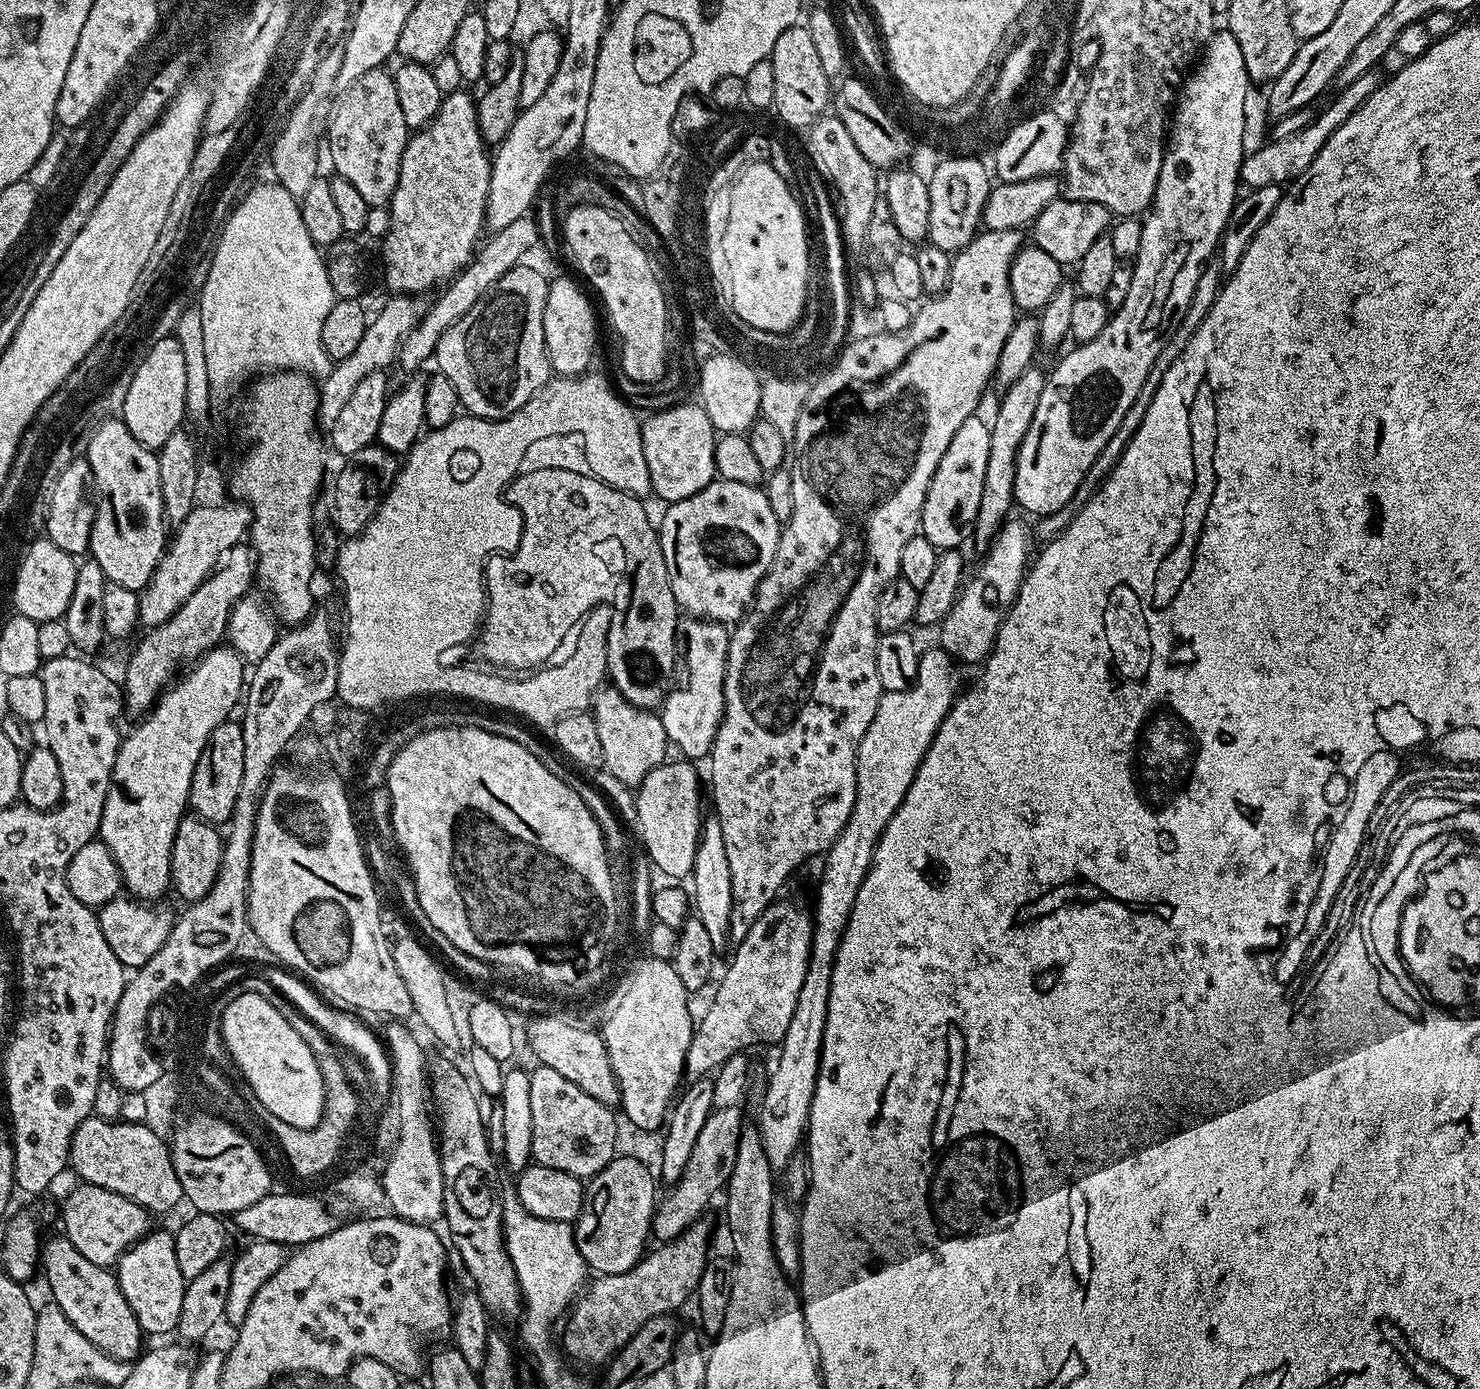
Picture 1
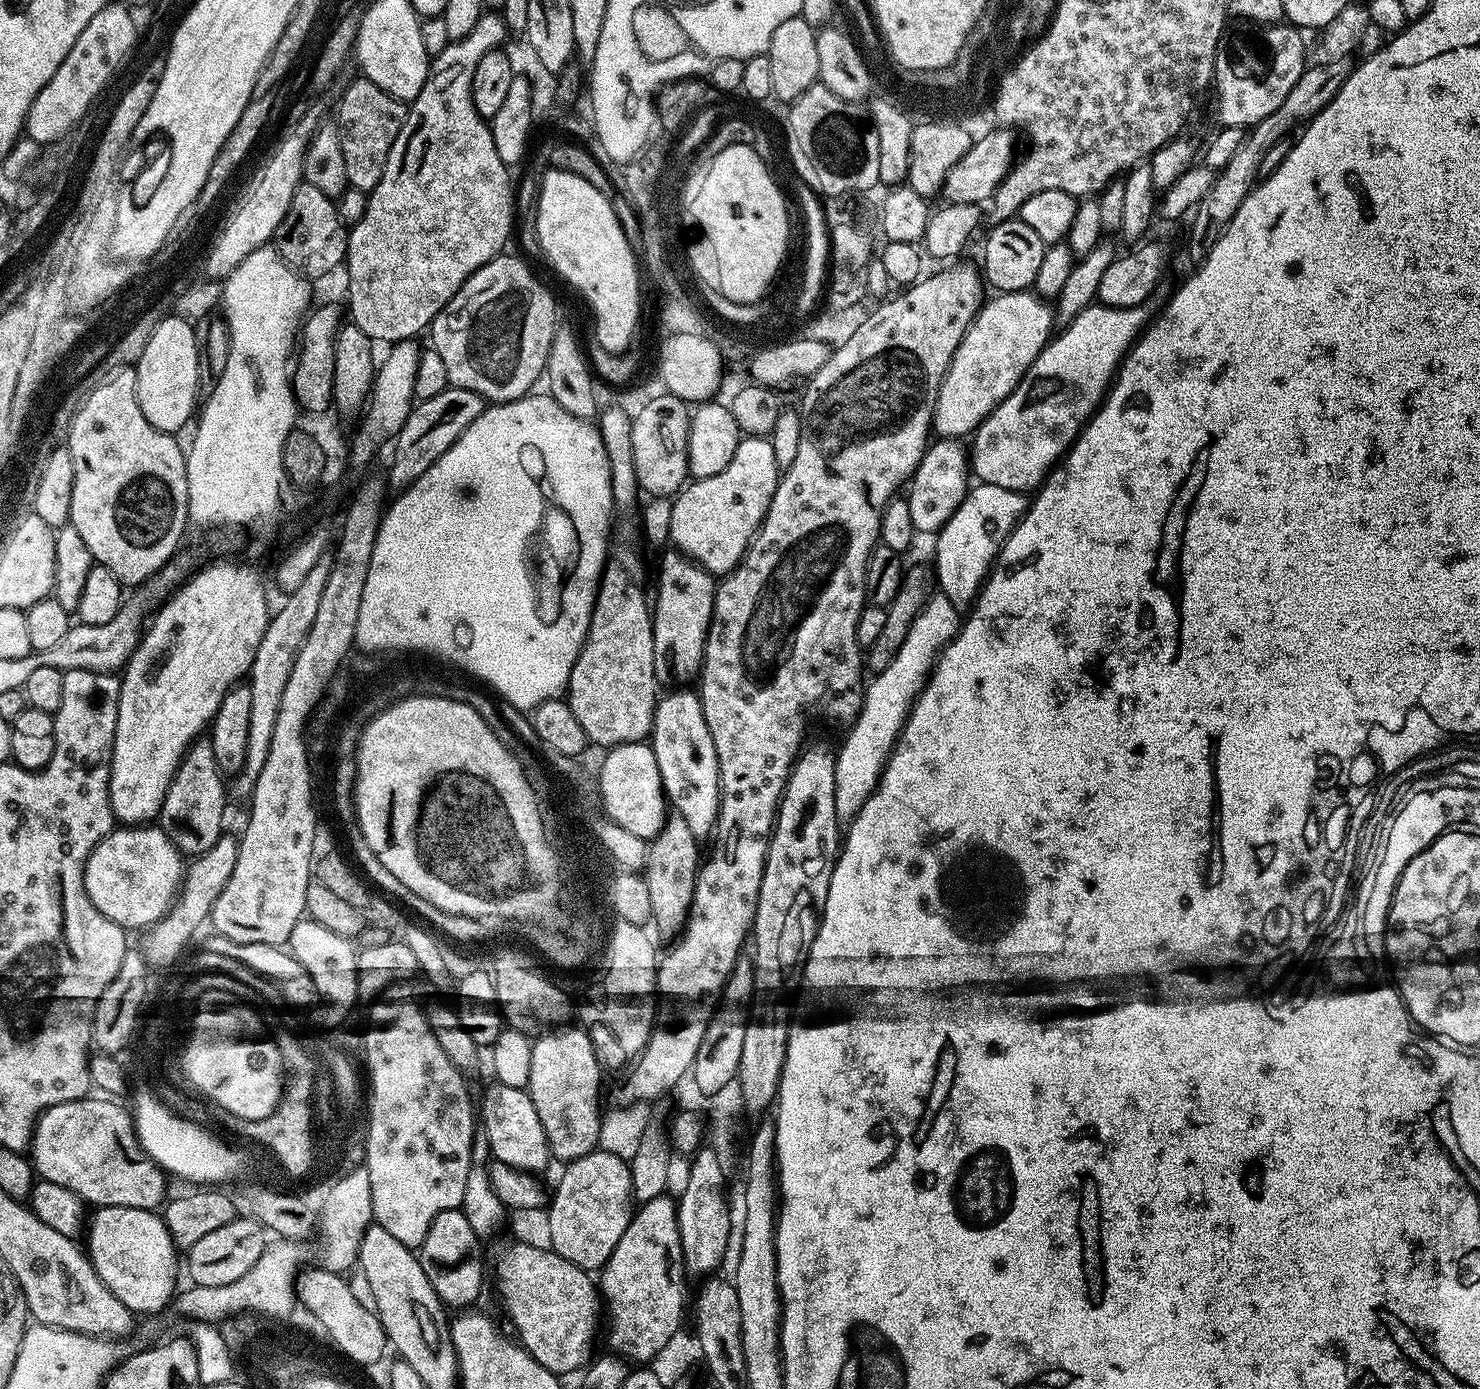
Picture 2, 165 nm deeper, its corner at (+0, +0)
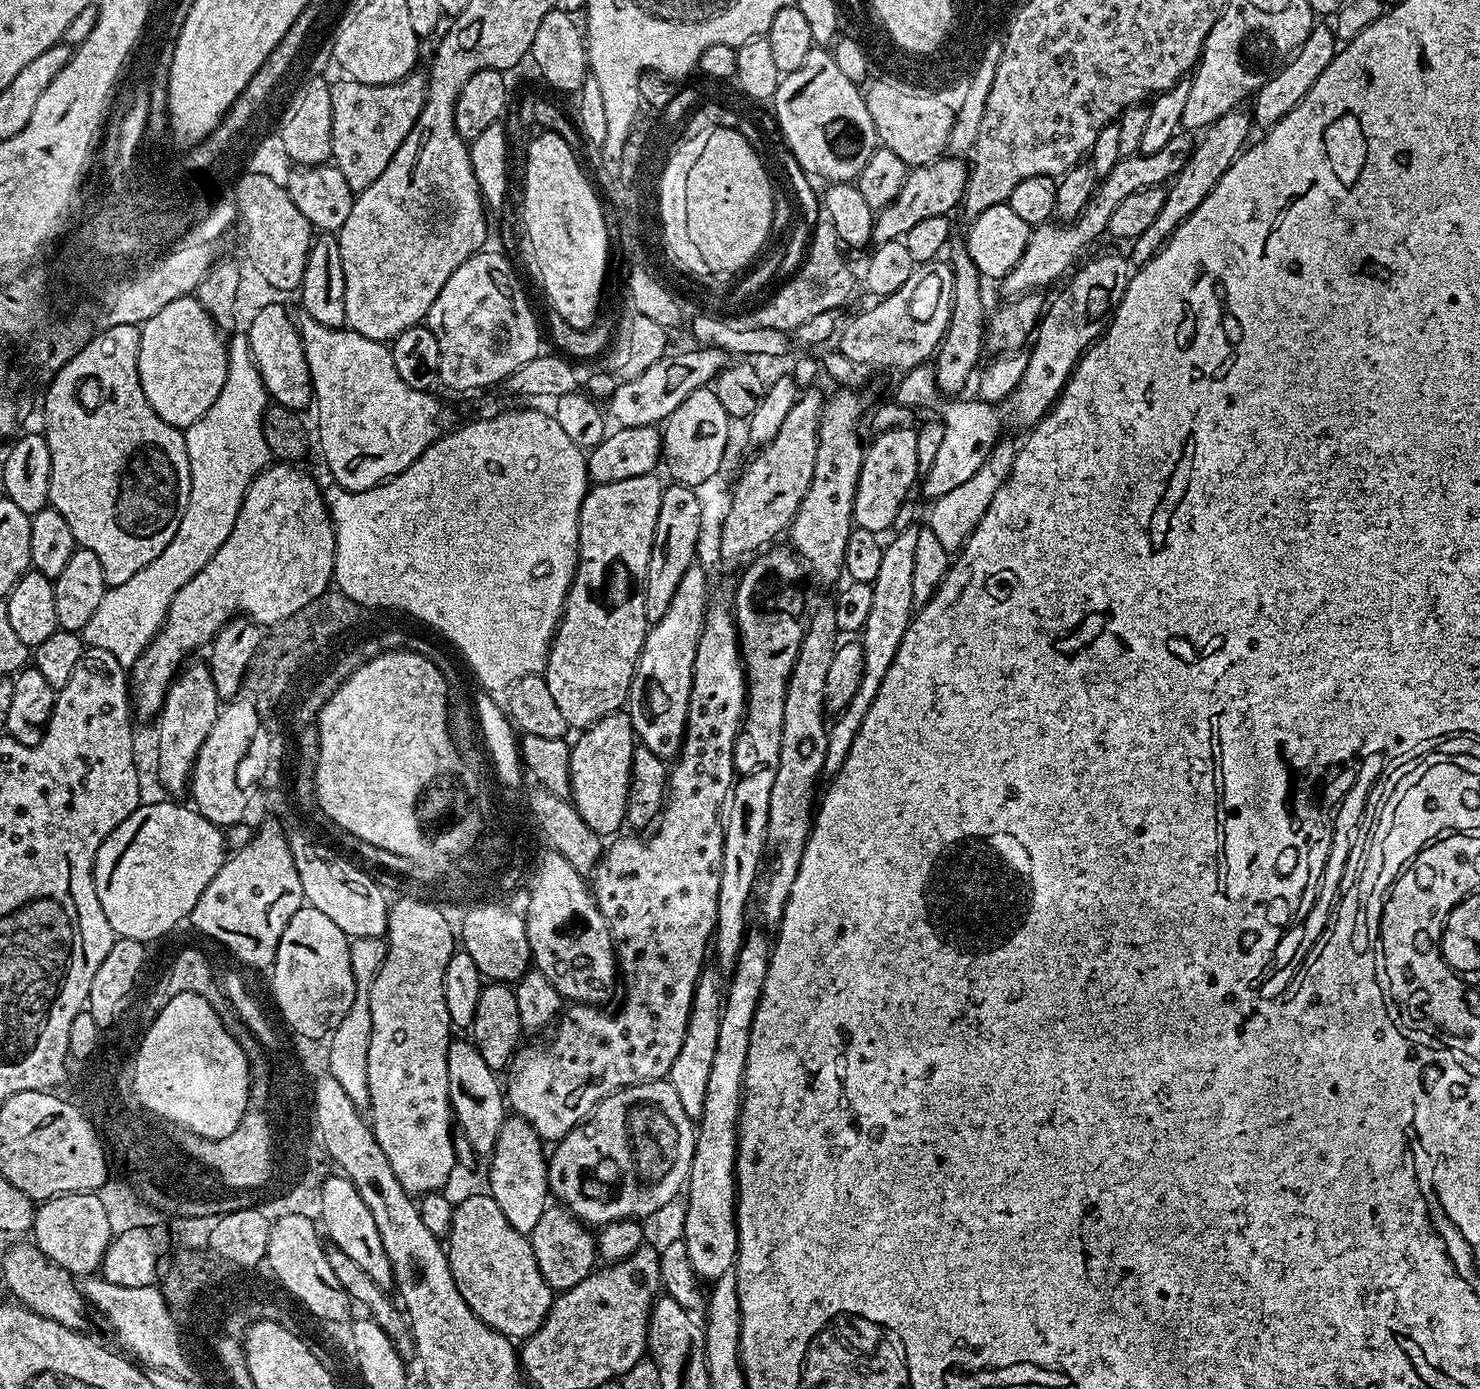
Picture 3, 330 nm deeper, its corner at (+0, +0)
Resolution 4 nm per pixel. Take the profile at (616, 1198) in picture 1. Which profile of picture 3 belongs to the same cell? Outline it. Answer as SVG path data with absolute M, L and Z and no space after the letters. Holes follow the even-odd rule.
M563 1206L545 1208L538 1226L530 1234L534 1258L554 1290L567 1290L578 1286L591 1276L598 1263L597 1237ZM556 1207L556 1208L555 1208ZM596 1264L596 1265L595 1265Z

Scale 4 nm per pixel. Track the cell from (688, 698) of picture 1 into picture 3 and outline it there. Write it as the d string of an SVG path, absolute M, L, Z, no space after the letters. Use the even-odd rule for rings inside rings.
M669 483L662 494L662 506L658 510L658 526L654 530L652 553L648 563L648 577L644 587L644 605L649 625L659 623L670 610L670 600L682 582L686 570L693 567L696 560L696 543L698 542L701 507L698 506L696 489L684 484Z

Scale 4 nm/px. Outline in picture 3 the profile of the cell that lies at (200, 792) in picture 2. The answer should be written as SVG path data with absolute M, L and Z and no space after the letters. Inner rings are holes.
M207 663L191 664L168 687L164 707L158 714L160 733L156 736L156 776L172 798L180 798L183 792L185 795L189 791L196 759L222 711L222 701L218 690L214 690L214 678Z

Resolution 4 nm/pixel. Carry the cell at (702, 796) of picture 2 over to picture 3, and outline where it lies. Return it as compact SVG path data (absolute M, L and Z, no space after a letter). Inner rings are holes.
M699 566L686 570L678 590L674 592L674 598L670 600L670 610L659 623L649 627L628 691L626 711L635 739L665 762L679 757L680 747L684 744L684 731L688 728L694 658L704 629L704 616L710 607L708 582L710 576Z

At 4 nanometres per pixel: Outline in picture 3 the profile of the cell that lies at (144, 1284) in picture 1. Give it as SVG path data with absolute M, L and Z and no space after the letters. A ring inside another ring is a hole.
M75 1192L43 1201L36 1209L36 1221L32 1223L31 1235L36 1236L34 1244L42 1254L73 1274L95 1273L101 1267L104 1252L114 1237L106 1211L99 1198L91 1192Z

